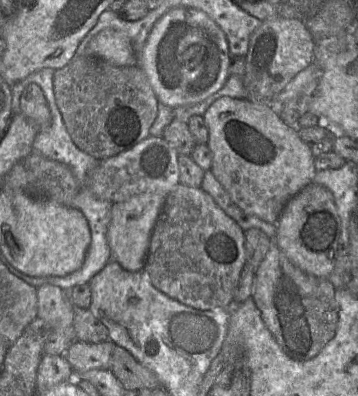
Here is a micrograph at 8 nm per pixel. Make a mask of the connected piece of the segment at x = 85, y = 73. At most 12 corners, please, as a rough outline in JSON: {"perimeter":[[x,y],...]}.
{"perimeter":[[138,66],[56,69],[73,143],[98,160],[150,136],[159,101]]}

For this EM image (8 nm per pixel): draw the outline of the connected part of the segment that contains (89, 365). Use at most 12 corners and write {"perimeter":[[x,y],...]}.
{"perimeter":[[75,339],[65,357],[74,372],[110,369],[111,340]]}

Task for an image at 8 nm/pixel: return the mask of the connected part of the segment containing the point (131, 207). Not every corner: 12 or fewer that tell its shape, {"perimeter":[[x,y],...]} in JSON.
{"perimeter":[[165,199],[112,204],[107,240],[125,270],[144,269]]}

